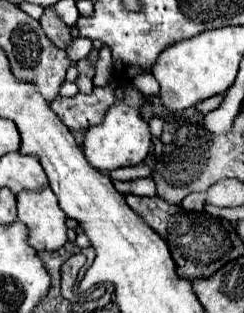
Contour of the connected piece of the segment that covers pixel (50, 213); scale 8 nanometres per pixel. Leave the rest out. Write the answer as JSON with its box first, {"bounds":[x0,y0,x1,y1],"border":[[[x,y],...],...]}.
{"bounds":[18,187,68,251],"border":[[[50,187],[18,193],[18,219],[28,227],[36,251],[56,251],[68,243],[68,217]]]}

